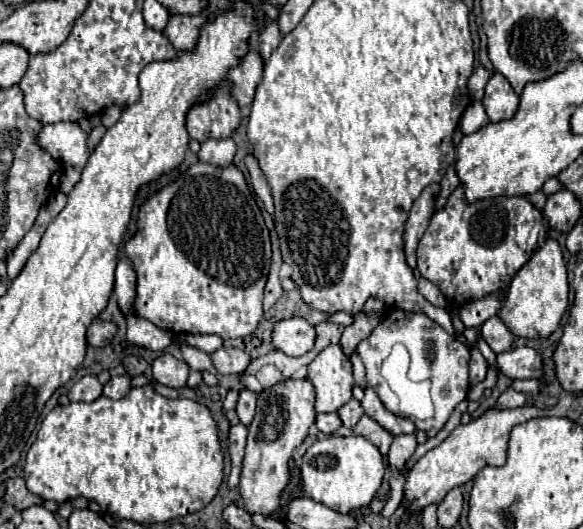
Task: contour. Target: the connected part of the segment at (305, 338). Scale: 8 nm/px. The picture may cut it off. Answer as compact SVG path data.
M303 318L281 320L273 328L273 346L287 356L303 356L315 344L315 326Z

